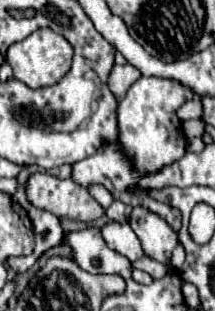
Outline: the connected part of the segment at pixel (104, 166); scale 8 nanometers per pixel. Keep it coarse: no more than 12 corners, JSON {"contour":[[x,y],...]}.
{"contour":[[141,78],[117,106],[119,136],[73,164],[87,188],[161,214],[141,174],[185,156],[175,116],[193,100],[177,80]]}

